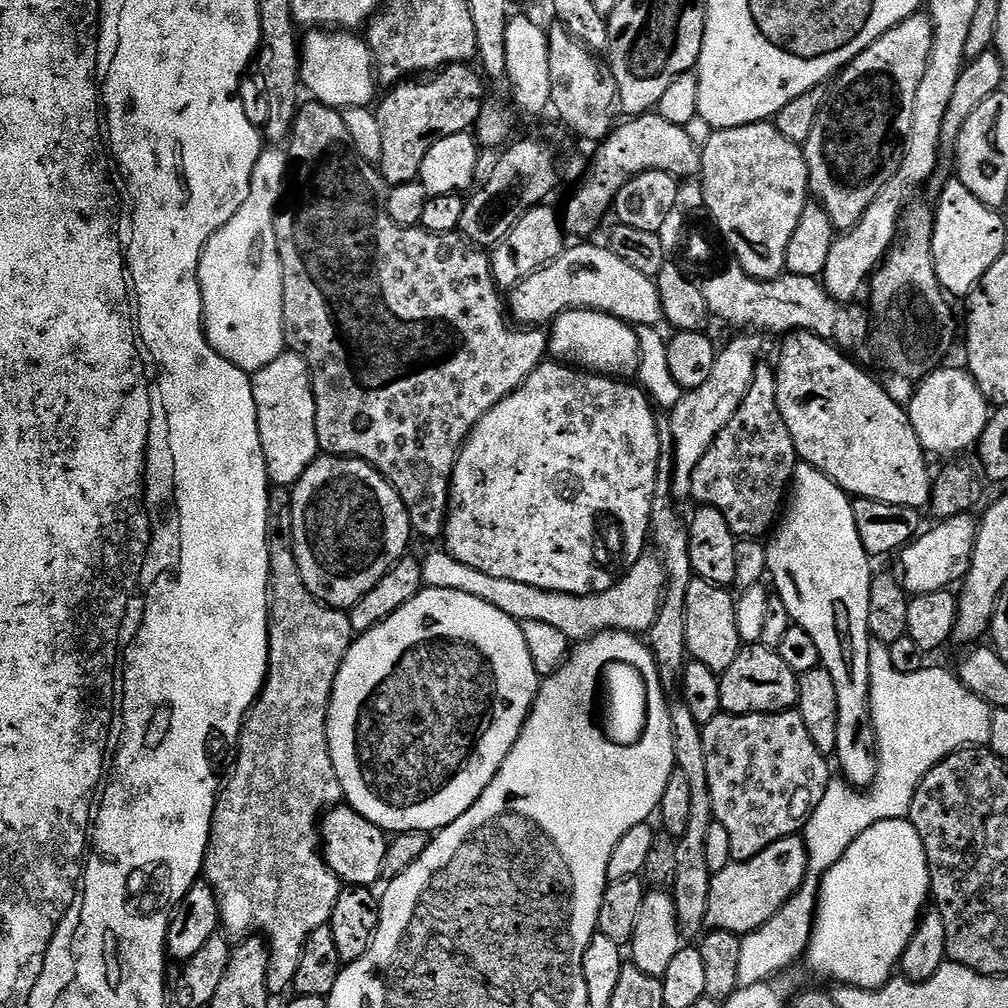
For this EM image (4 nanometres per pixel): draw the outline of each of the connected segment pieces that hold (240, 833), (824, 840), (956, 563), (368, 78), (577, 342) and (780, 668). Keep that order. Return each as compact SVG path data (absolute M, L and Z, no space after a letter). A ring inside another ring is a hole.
M284 539L277 544L275 541L271 550L268 673L260 698L249 710L240 742L234 749L236 769L216 797L202 876L218 898L223 931L236 938L259 934L266 941L268 991L276 997L292 988L302 950L310 934L331 921L342 887L324 860L319 827L324 813L344 800L342 782L338 782L328 745L328 711L334 682L354 633L347 611L328 608L306 590L289 541Z
M873 642L870 646L870 706L872 707L872 725L876 731L876 749L880 755L878 762L878 774L874 778L874 782L867 790L857 790L843 778L829 779L826 786L826 794L822 794L822 802L818 802L818 806L814 810L814 814L809 818L802 829L804 845L808 851L808 869L806 870L806 878L802 878L802 886L798 886L798 890L788 899L786 906L782 906L782 910L778 910L778 914L774 914L774 918L770 918L770 922L766 922L758 930L749 932L747 936L741 939L740 945L742 950L738 957L738 982L740 987L746 988L754 986L761 982L767 982L788 970L791 964L796 964L805 959L808 944L812 940L812 924L816 921L816 903L820 900L820 887L826 878L826 874L838 862L838 858L842 858L842 854L846 854L846 850L850 850L850 846L854 846L854 842L866 830L870 830L870 826L874 826L878 822L886 822L887 820L903 820L910 814L910 806L914 802L914 794L918 790L918 786L922 782L922 778L926 778L926 774L930 774L930 770L934 770L934 766L938 766L938 762L942 762L950 754L954 754L959 748L979 748L987 746L990 742L990 718L992 717L994 708L988 701L984 700L978 694L974 694L960 680L959 675L955 671L947 672L944 668L932 668L926 666L922 670L918 670L918 674L898 674L898 670L894 670L894 662L890 662L890 654L888 653L888 645L879 642Z
M971 515L955 516L933 523L934 526L928 533L925 531L917 535L916 539L899 553L901 573L899 572L898 579L903 584L905 592L912 596L943 592L963 581L970 570L976 541L978 524L972 519Z
M312 30L303 37L300 49L300 83L313 101L337 110L367 108L377 99L376 61L368 49L367 39L356 34L333 34Z
M585 308L564 312L550 325L548 351L553 361L598 376L632 378L639 370L640 350L635 327L608 312L591 312Z
M765 644L741 647L730 670L719 673L722 690L721 713L729 716L769 716L771 712L786 712L796 708L798 674L782 662L779 651Z

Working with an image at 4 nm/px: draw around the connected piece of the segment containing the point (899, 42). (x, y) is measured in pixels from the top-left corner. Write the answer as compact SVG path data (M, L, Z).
M927 14L911 16L903 20L898 26L886 30L886 34L882 34L882 38L878 38L878 42L874 42L865 52L858 54L858 58L851 60L847 68L843 69L835 77L828 94L828 99L824 101L822 110L818 114L818 122L814 122L814 130L810 133L810 138L802 145L804 157L806 158L806 166L808 167L809 193L814 197L815 203L822 205L826 210L826 214L830 214L830 222L841 233L848 232L854 226L858 226L862 214L866 214L866 210L870 210L870 202L874 202L874 198L878 198L882 186L886 186L886 182L890 182L890 178L894 178L894 174L902 162L904 147L908 144L910 125L914 118L914 98L918 95L918 82L922 82L922 74L926 74L926 62L930 58L933 42L934 26L932 25L932 19Z

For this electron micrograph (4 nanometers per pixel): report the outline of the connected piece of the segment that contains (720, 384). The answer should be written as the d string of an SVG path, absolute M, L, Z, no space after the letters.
M740 334L737 340L729 342L716 353L714 370L710 370L710 378L702 382L702 386L689 388L683 393L676 408L670 412L672 433L674 434L674 454L676 468L672 471L672 494L677 501L687 501L692 494L694 466L702 462L702 454L710 450L714 438L722 434L722 430L734 418L738 406L742 406L742 398L746 398L746 390L750 390L750 382L756 373L756 365L761 363L760 340L756 334Z

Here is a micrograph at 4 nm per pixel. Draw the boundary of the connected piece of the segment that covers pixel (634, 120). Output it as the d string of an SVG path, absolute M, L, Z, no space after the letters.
M655 111L645 112L642 116L634 116L623 121L625 124L620 125L620 123L613 129L613 132L607 136L603 140L603 142L599 145L600 148L596 152L596 161L591 161L590 167L585 171L582 179L579 181L578 187L580 189L577 190L576 193L572 196L572 201L568 204L568 220L566 216L566 228L569 233L572 232L576 235L576 238L588 238L592 231L596 228L596 223L599 222L600 219L603 218L604 215L609 215L610 209L616 203L616 195L618 194L618 190L622 190L622 186L626 186L626 182L630 182L630 178L632 176L637 176L638 174L642 174L643 172L649 172L650 170L662 170L666 174L670 174L671 176L675 176L677 178L685 178L684 176L693 176L693 178L699 177L700 174L700 149L701 145L699 143L695 144L692 141L692 136L688 133L689 129L682 124L675 124L674 122L666 122L666 118L662 118Z

